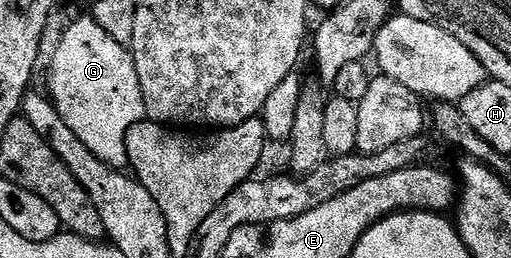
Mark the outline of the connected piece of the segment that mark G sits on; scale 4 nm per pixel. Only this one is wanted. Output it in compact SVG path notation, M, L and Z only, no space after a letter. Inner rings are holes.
M86 19L69 25L63 32L63 41L55 48L55 57L51 60L49 99L60 112L66 125L73 130L89 151L108 167L123 170L128 167L125 146L127 131L147 114L147 107L141 94L141 82L137 78L137 66L124 44L109 38L109 34L105 34L105 30L97 26L95 19Z

